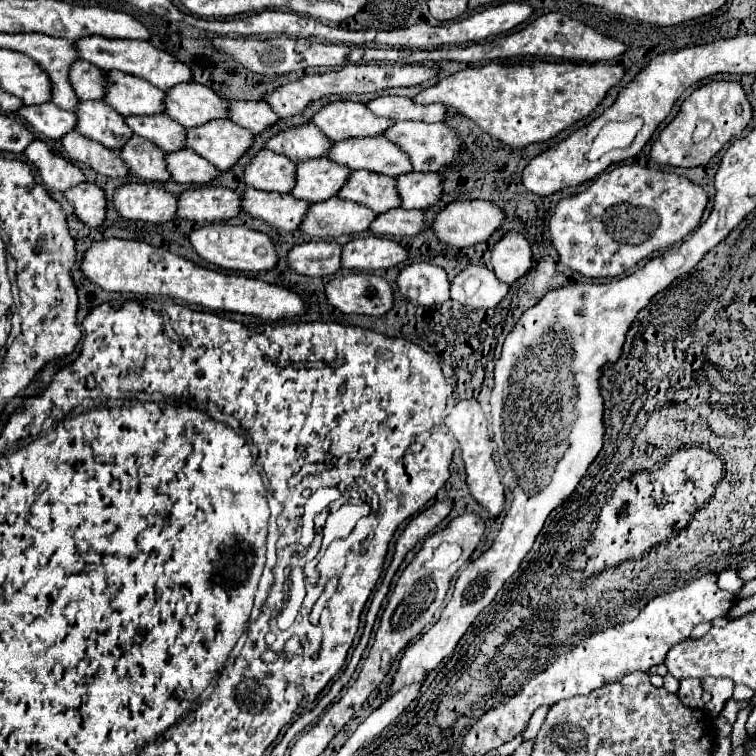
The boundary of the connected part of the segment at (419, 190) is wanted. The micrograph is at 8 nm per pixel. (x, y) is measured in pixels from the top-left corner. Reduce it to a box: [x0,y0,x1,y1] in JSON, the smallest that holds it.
[395,172,441,208]

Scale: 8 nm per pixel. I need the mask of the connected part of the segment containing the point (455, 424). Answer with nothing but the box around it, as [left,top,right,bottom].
[445,400,505,516]

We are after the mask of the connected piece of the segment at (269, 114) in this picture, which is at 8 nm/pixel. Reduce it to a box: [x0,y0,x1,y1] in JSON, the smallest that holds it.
[227,100,279,134]

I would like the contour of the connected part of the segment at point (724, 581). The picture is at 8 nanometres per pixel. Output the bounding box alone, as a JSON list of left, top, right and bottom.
[719,570,745,592]

